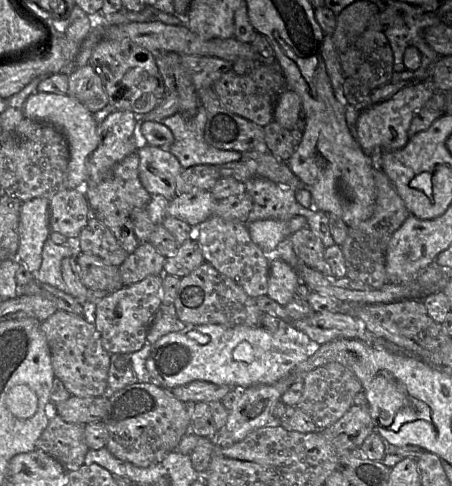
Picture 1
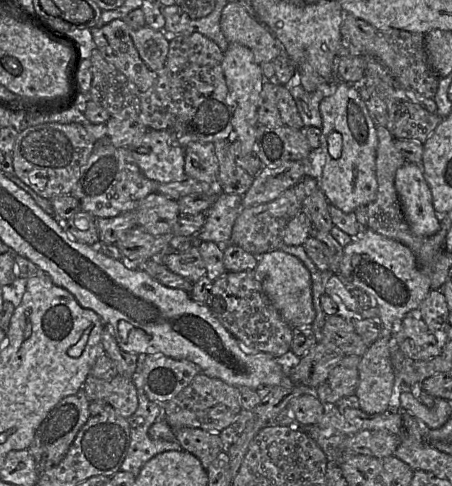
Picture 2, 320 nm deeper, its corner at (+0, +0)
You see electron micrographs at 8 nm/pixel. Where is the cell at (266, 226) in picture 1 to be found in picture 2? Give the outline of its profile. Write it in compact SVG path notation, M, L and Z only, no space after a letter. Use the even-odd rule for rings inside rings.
M336 81L328 95L320 103L322 115L322 134L320 147L325 156L319 187L324 192L329 204L339 208L344 213L355 212L360 206L367 206L377 196L378 183L376 178L376 149L378 137L376 124L373 122L367 107L361 99L357 85L344 81Z

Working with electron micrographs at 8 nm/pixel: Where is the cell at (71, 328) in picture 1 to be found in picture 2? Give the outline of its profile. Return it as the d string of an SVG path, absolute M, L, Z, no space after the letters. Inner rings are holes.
M90 373L82 389L90 402L104 402L126 419L137 410L135 385L131 379L120 374L110 380L102 380Z

